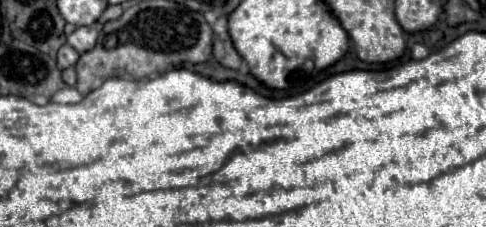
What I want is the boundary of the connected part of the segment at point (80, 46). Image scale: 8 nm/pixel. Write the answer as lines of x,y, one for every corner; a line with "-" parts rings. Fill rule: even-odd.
92,23
90,27
78,27
72,35
68,35
68,45
72,45
78,53
86,53
96,45
98,39
98,31
100,31
100,23

